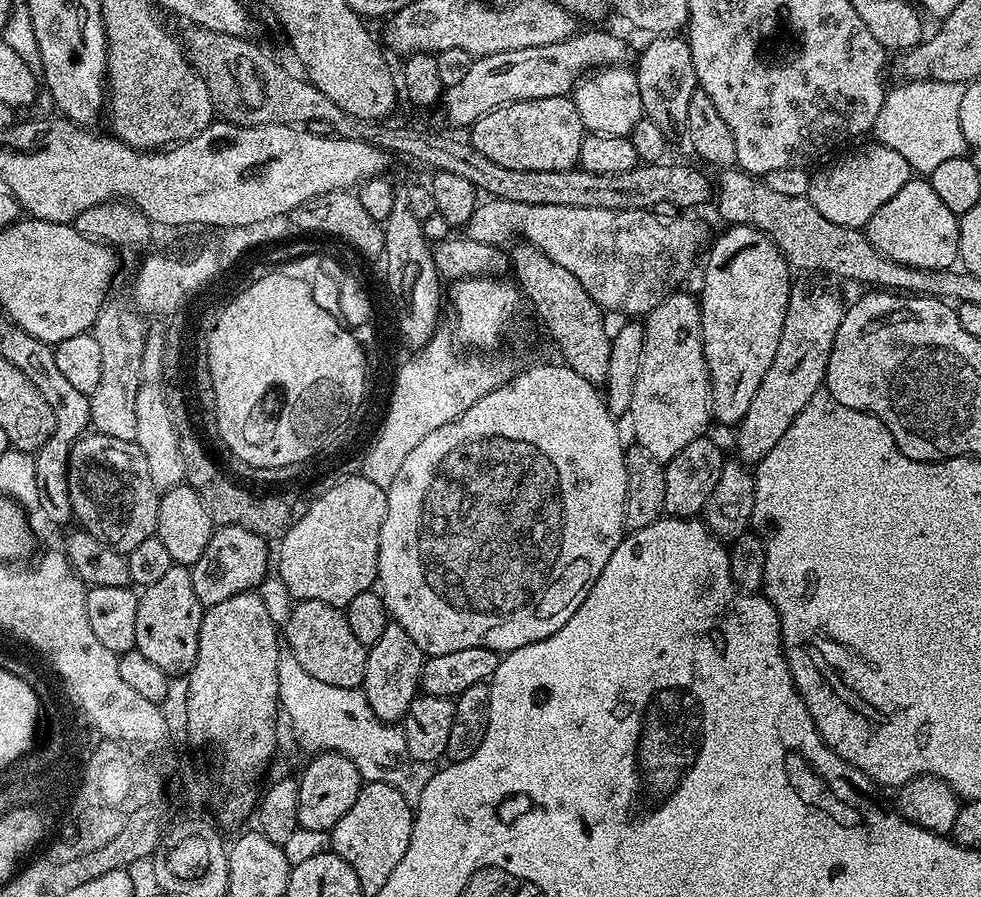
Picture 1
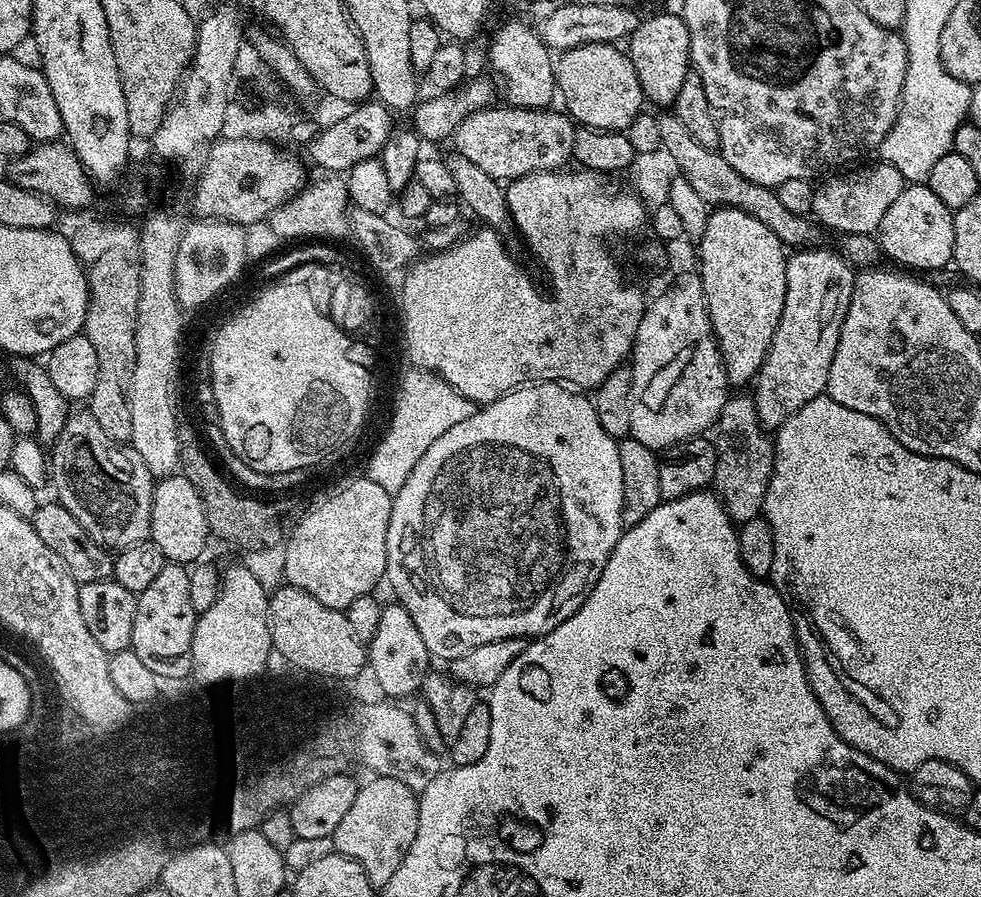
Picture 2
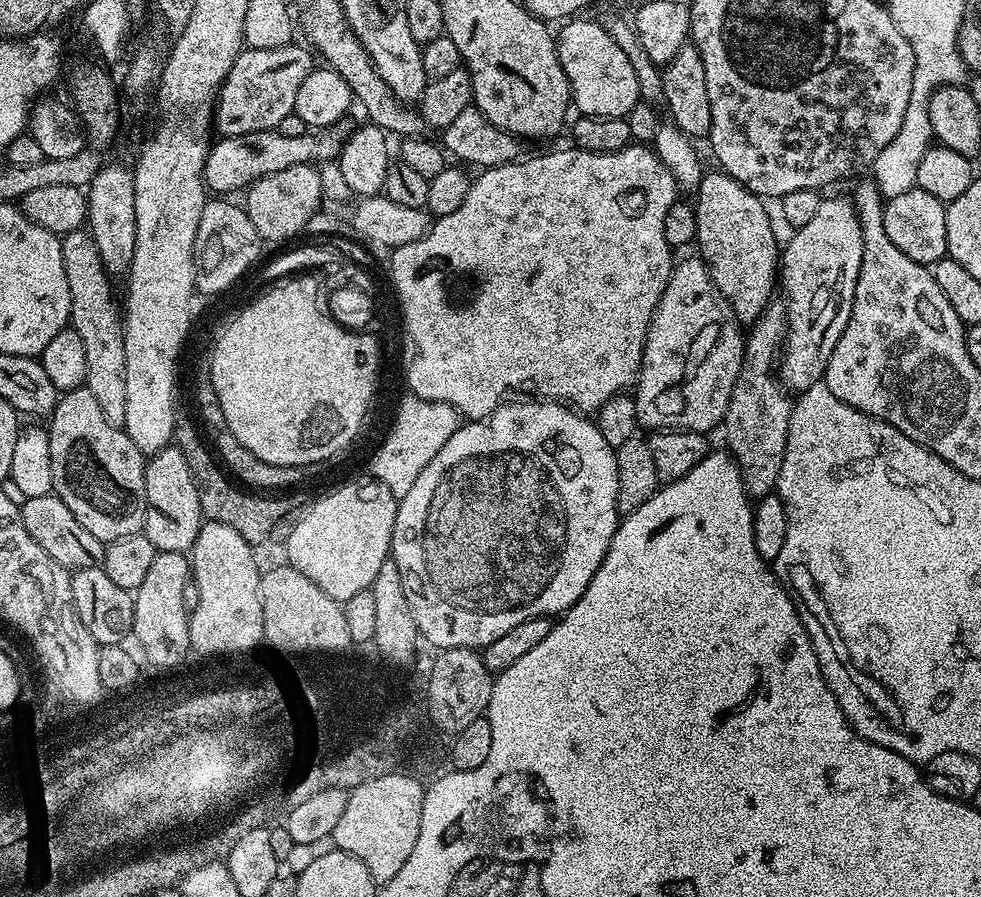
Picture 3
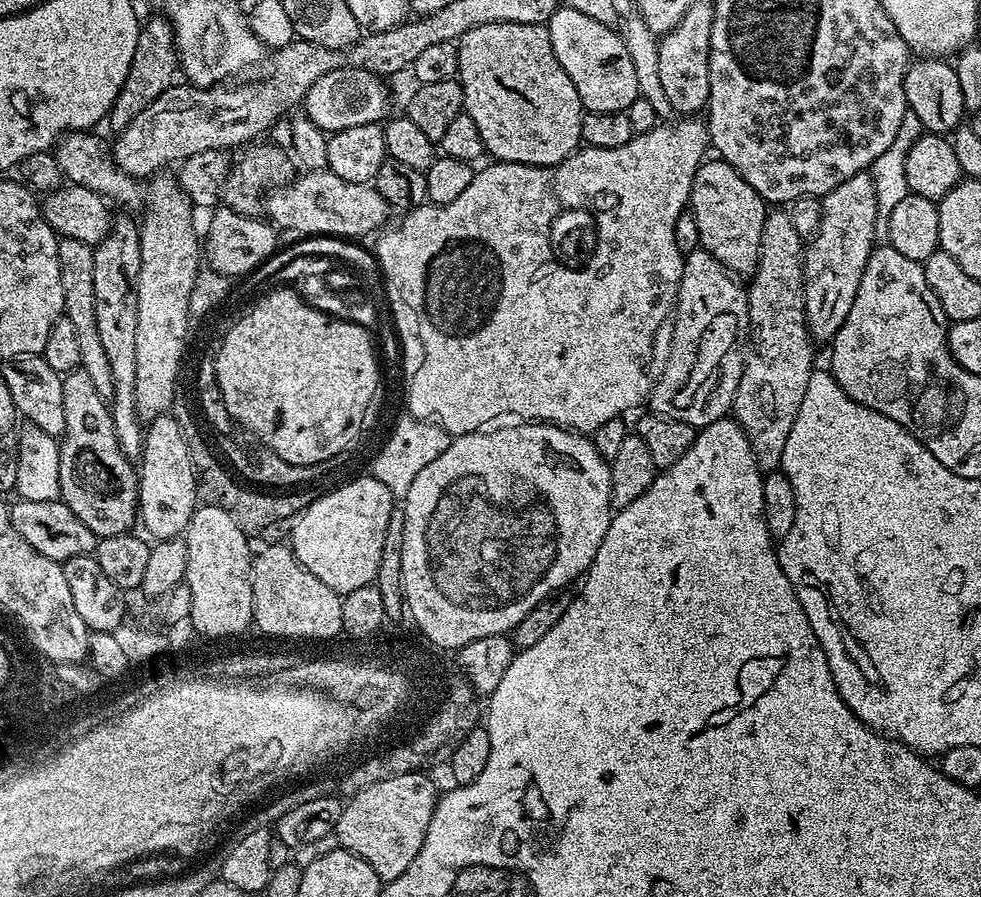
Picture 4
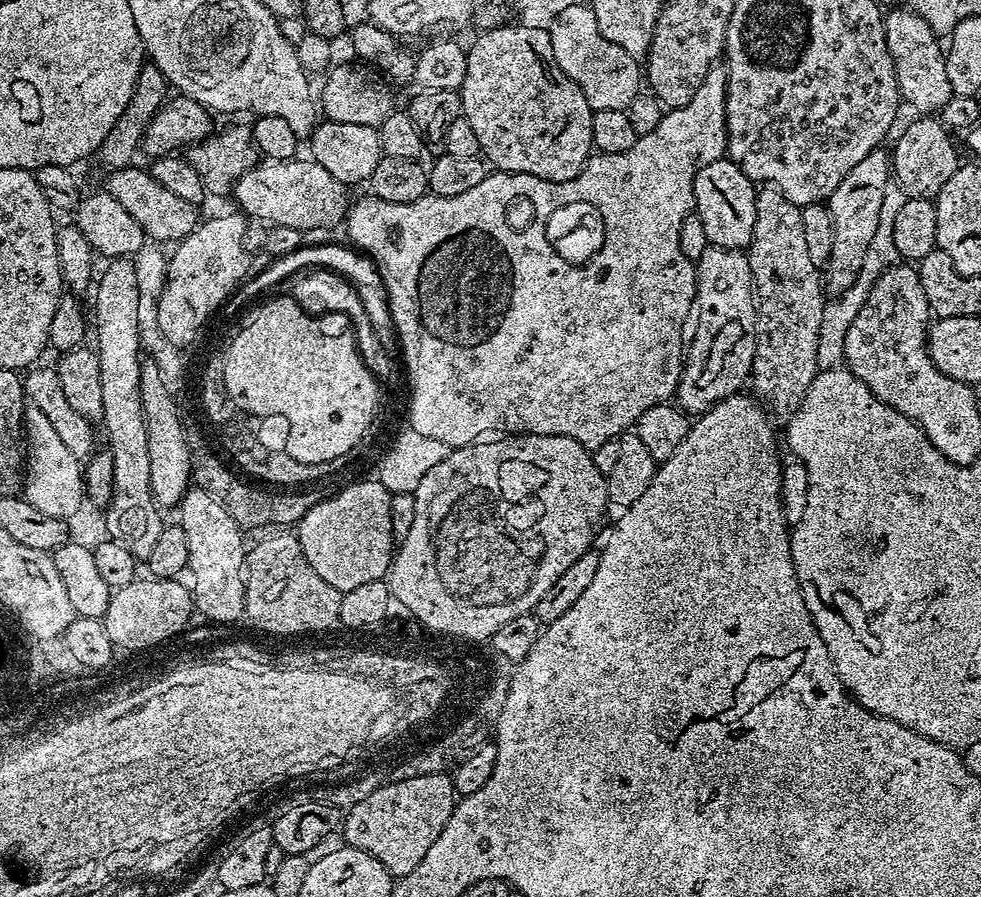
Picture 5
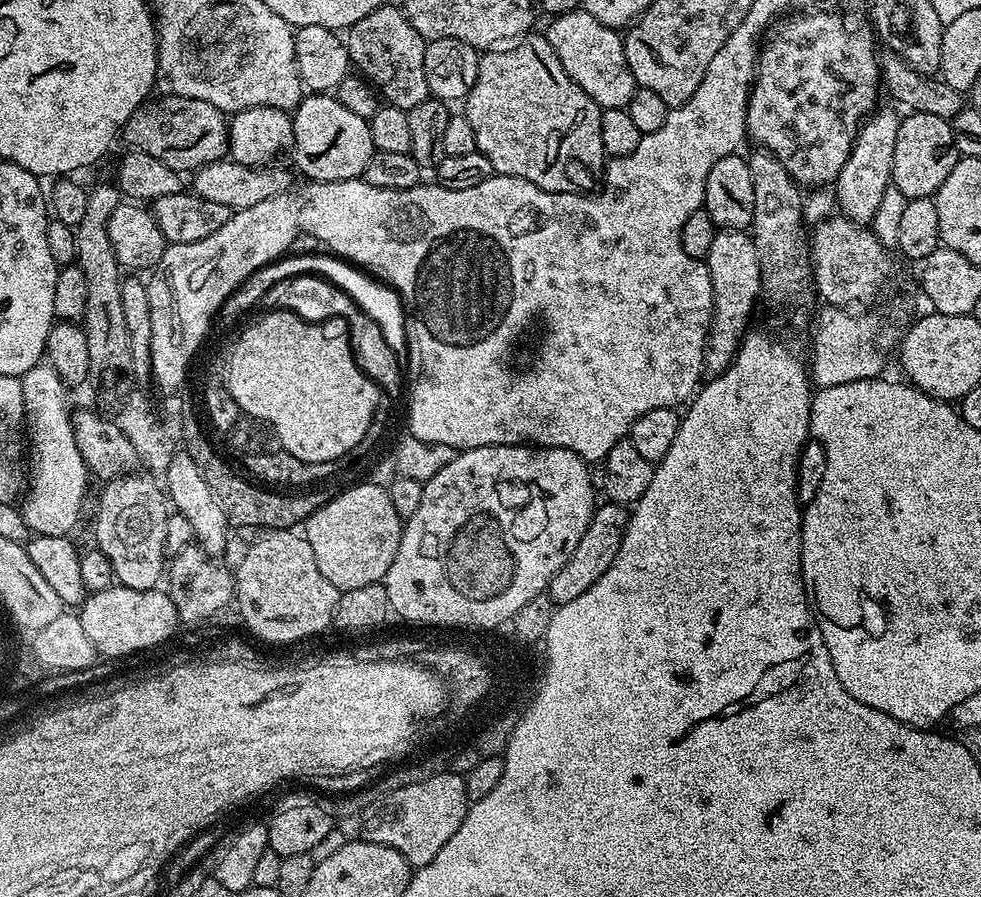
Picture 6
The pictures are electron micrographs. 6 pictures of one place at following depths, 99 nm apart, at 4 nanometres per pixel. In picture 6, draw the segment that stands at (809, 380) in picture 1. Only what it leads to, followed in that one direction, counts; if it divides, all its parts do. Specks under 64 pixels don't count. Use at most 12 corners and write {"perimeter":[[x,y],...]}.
{"perimeter":[[877,107],[834,182],[839,215],[871,225],[892,183],[901,117]]}

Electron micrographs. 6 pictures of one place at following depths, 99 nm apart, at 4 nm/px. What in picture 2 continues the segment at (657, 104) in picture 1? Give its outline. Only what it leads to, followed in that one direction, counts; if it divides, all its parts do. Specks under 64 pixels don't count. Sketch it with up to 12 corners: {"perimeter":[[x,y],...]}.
{"perimeter":[[681,15],[645,17],[628,38],[645,99],[675,103],[691,69]]}

